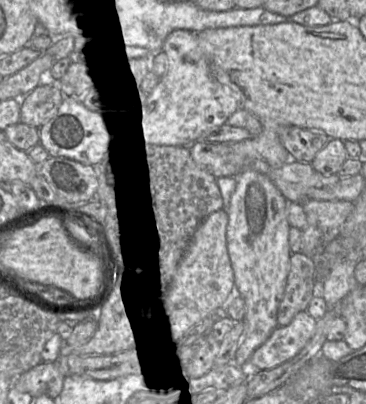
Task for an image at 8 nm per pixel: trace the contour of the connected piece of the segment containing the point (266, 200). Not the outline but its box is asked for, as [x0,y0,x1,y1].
[226,169,291,367]

